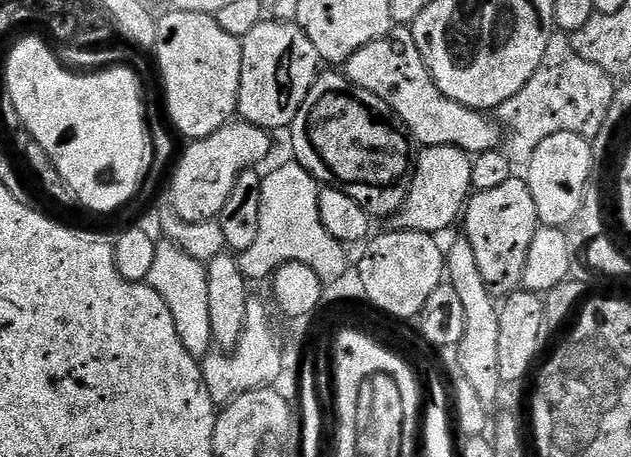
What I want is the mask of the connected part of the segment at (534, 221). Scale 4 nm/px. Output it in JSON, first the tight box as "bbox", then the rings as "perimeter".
{"bbox":[464,178,540,297],"perimeter":[[[525,178],[509,179],[496,189],[474,191],[466,204],[465,223],[464,237],[476,253],[476,265],[491,292],[505,297],[511,291],[519,290],[522,287],[524,265],[528,261],[528,248],[532,246],[532,237],[536,237],[540,226],[536,201],[532,201]]]}

